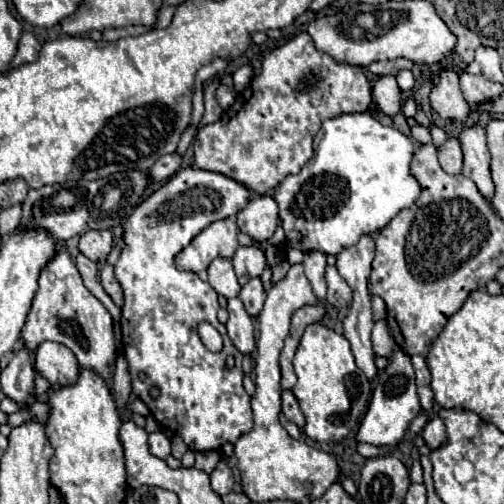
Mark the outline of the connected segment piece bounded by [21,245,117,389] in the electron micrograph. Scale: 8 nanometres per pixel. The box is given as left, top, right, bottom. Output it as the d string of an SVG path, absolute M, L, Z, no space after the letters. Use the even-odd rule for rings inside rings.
M61 245L57 257L53 257L53 261L49 261L49 265L41 271L39 291L27 315L21 341L25 341L25 345L29 345L33 351L43 341L57 341L67 345L75 353L81 369L95 371L105 379L105 385L113 389L113 371L117 357L113 319L103 303L83 285L83 279L65 245Z

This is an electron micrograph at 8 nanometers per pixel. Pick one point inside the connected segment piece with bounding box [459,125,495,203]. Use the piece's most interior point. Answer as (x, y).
(476, 167)

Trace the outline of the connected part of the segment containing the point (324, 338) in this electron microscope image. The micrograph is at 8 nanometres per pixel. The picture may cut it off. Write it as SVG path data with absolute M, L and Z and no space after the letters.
M311 323L305 327L301 343L295 351L293 367L297 375L293 395L307 419L307 437L319 443L341 441L359 425L371 399L369 379L355 365L349 341L321 323Z

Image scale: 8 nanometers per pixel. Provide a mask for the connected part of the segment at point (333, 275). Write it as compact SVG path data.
M327 267L325 279L327 279L327 303L331 303L337 309L349 309L353 299L347 281L337 273L335 267Z

